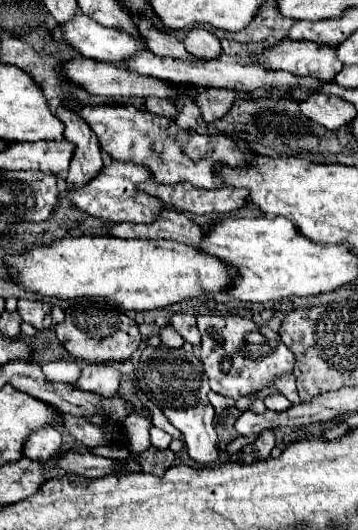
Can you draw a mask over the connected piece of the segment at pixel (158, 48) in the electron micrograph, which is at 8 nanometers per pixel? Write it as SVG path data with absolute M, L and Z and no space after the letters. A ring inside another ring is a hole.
M138 18L138 30L140 34L144 36L144 42L146 42L146 48L152 50L154 54L158 56L166 56L166 58L178 58L178 60L202 60L202 58L194 58L192 54L186 52L184 44L170 36L170 34L164 34L164 32L158 32L148 18Z

